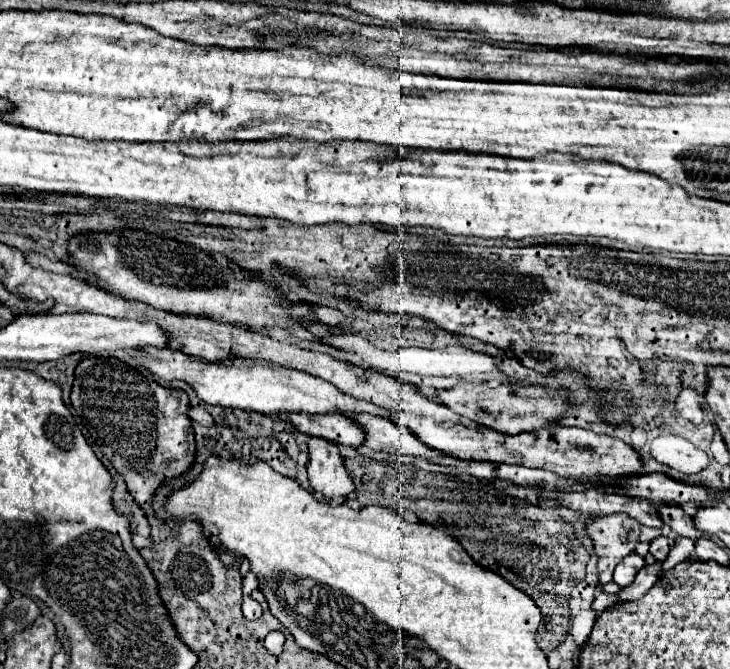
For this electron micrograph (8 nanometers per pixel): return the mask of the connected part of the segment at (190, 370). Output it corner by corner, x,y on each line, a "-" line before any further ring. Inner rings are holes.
145,348
149,356
133,354
139,364
143,364
149,372
157,374
163,380
183,380
195,388
197,396
205,404
219,404
227,408
241,408
247,412
261,414
281,414
281,412
305,412
305,414
373,414
373,416
391,416
387,410
377,408
375,404
357,400
353,396
343,394
333,384
309,376
307,372
281,368
277,364
269,364
263,360
201,360
199,356
189,356
181,350
171,348

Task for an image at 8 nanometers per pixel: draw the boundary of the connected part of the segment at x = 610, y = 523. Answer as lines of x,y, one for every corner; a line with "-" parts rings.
623,512
593,516
593,522
585,524
585,534
593,540
595,554
599,556
599,584
611,582
615,566
635,550
639,530
641,524

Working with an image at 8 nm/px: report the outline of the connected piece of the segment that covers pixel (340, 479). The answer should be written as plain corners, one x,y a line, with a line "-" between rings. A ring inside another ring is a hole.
309,438
309,464
307,474
315,492
327,498
345,498
353,492
353,482
345,472
343,458
339,454
339,444
329,444
329,440

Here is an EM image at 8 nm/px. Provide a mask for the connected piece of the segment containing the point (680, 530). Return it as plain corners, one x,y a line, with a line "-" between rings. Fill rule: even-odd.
661,504
659,506
659,516
663,518
663,524
667,524
671,530
675,530
679,536
687,538
701,538
701,532
695,530
691,516
677,504

